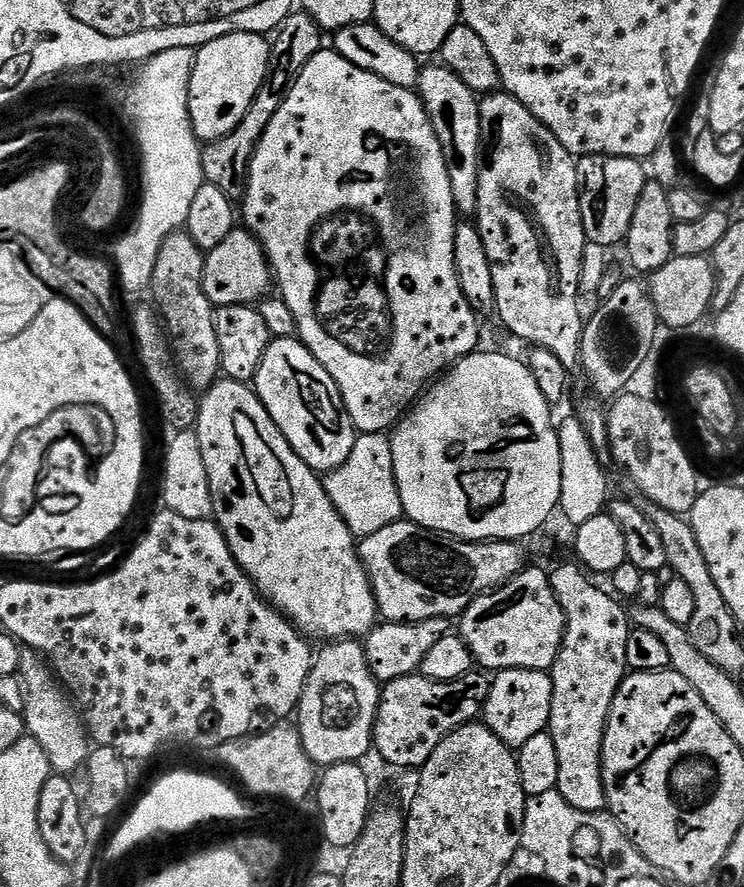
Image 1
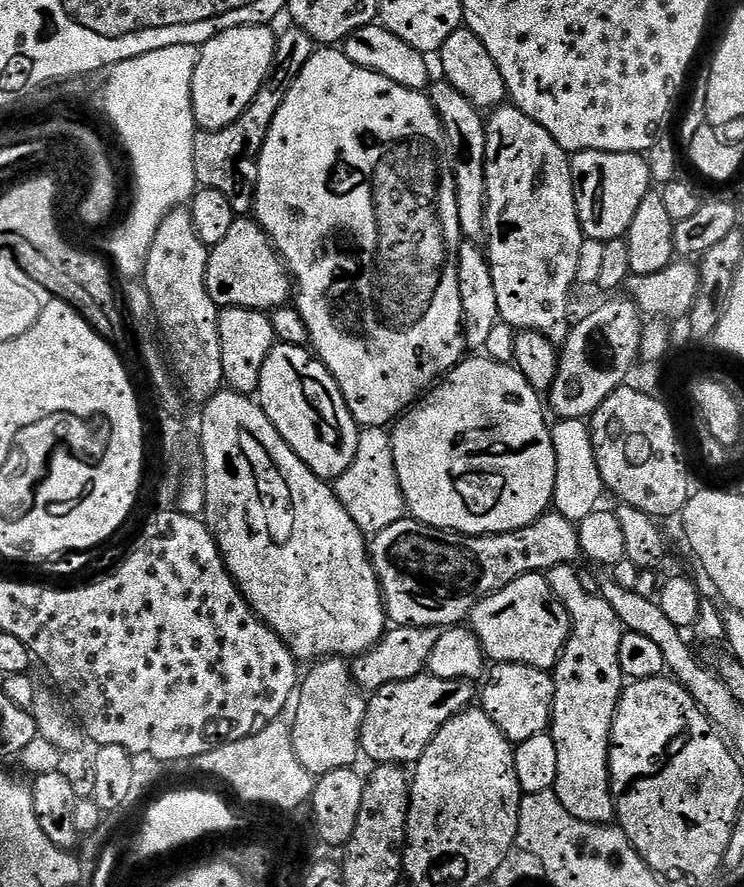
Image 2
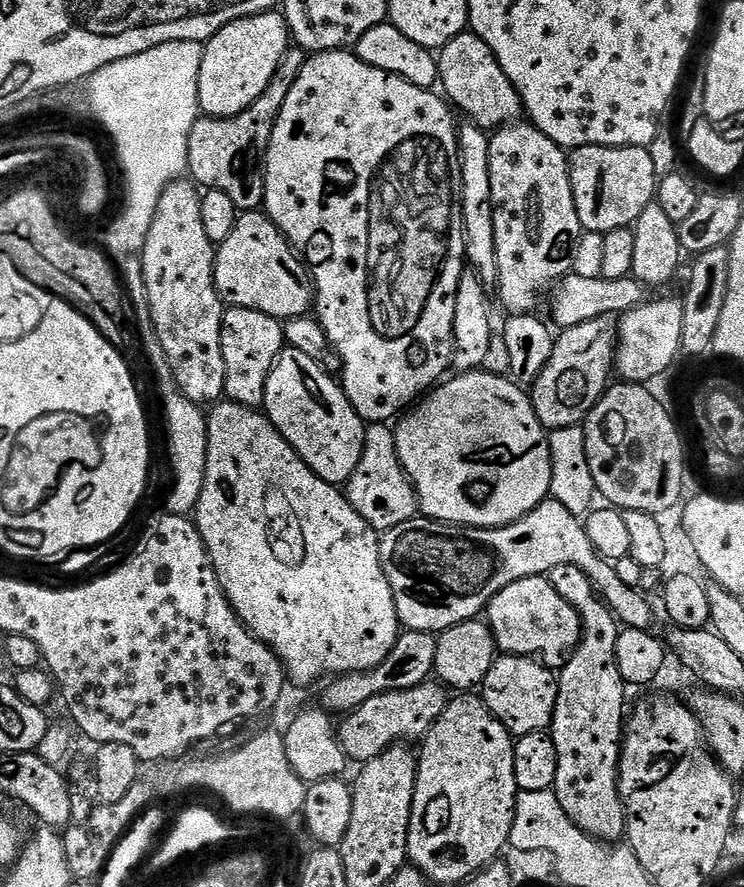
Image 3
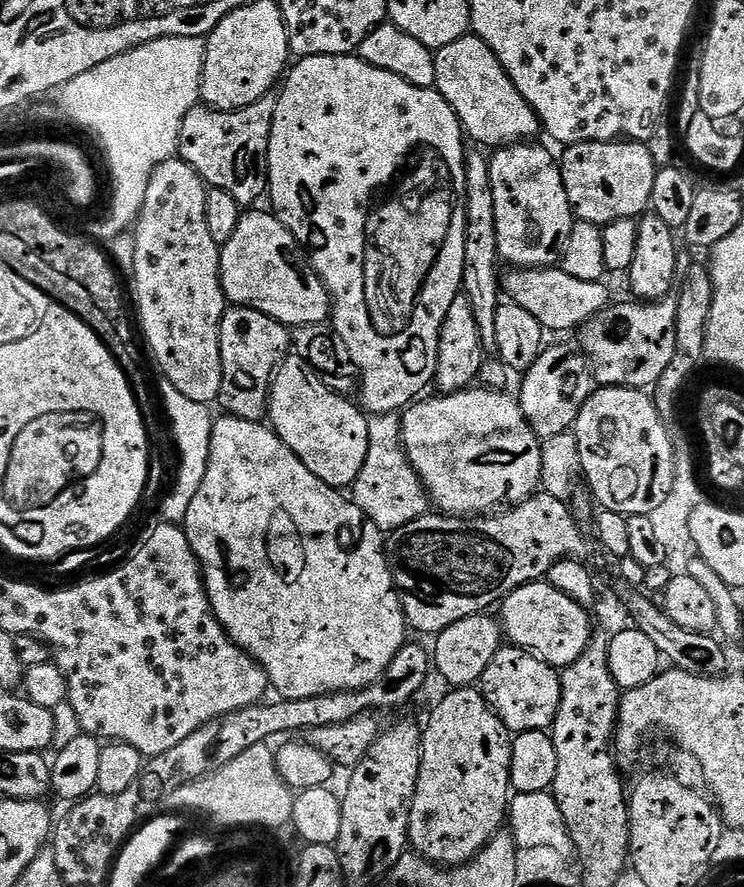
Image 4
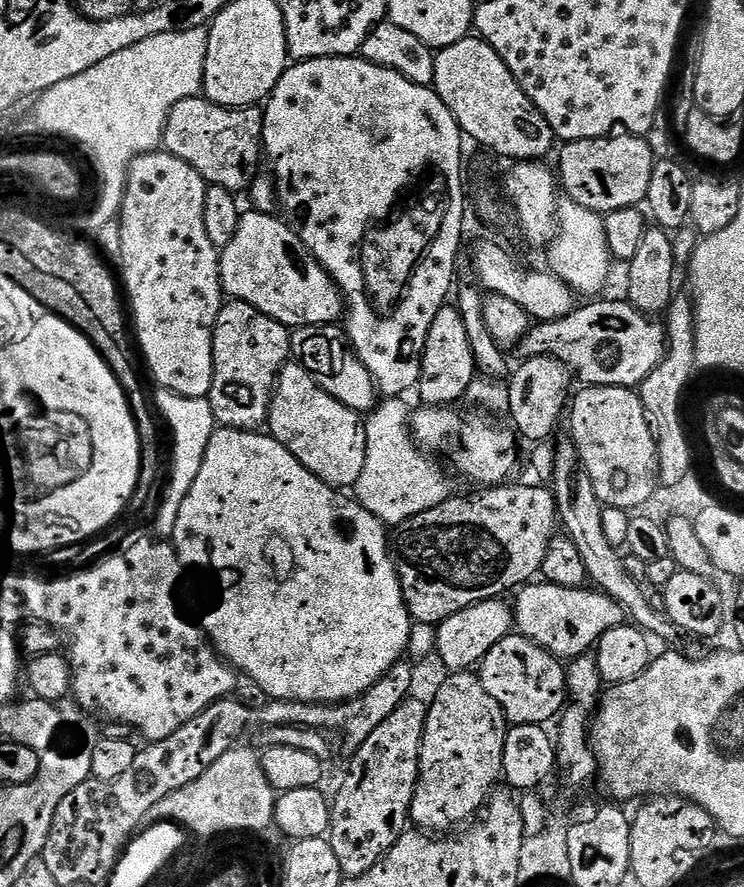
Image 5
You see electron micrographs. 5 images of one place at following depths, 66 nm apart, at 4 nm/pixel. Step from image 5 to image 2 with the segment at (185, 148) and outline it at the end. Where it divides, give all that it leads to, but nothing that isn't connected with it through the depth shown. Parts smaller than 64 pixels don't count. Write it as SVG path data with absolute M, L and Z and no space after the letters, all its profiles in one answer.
M288 26L284 33L279 33L272 68L268 71L263 88L252 99L247 110L222 130L197 131L194 142L196 183L200 188L218 190L218 194L226 194L237 217L247 217L256 207L258 162L262 146L266 142L266 134L274 122L274 114L278 114L282 102L286 102L286 94L290 94L290 86L294 86L302 66L310 62L317 50L318 45L310 38L310 34L306 34L301 28Z

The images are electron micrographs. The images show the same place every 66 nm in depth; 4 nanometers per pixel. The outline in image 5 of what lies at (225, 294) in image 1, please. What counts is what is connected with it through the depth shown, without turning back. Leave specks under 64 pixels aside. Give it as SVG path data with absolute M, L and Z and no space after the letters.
M251 211L241 215L234 238L220 253L225 293L289 326L337 323L345 315L346 300L332 273L317 262L293 225L283 224L272 212Z

